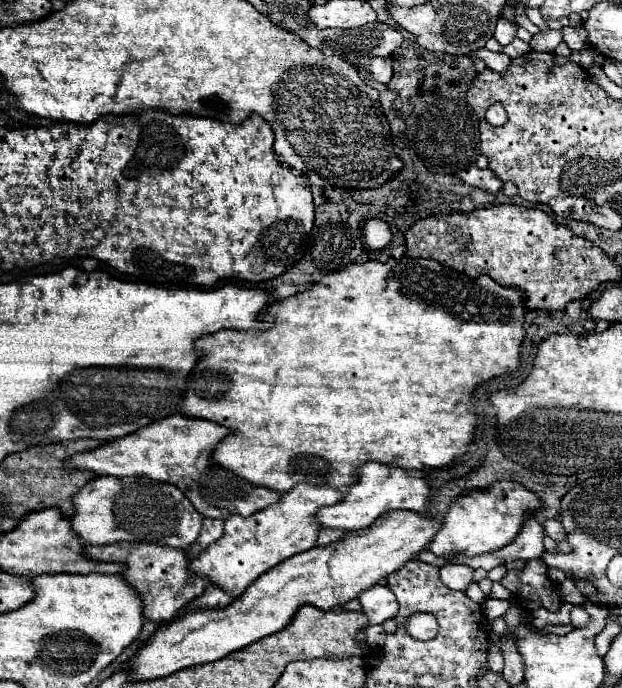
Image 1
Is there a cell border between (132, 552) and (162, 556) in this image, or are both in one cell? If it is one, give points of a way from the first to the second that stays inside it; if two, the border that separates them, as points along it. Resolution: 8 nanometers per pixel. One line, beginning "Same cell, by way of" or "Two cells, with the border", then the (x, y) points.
Same cell, by way of (148, 548)

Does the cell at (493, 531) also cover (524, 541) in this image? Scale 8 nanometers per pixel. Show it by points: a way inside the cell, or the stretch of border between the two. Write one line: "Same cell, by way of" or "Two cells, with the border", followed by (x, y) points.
Two cells, with the border (447, 560), (458, 557), (472, 558), (484, 553), (497, 551), (509, 545), (520, 532), (524, 519), (527, 519), (527, 516), (532, 514)

